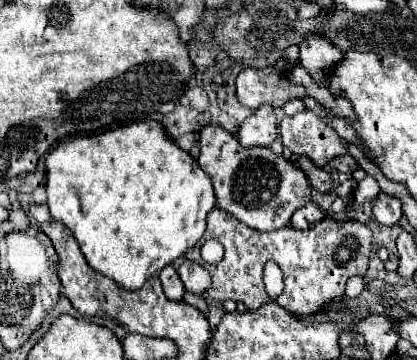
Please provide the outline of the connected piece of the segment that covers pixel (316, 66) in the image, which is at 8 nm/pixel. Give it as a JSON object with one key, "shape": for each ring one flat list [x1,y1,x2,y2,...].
{"shape":[[306,34,304,42,300,42,300,66,304,66,318,84,326,84,324,72,330,70,340,58,342,52,338,46,332,46,324,34]]}

